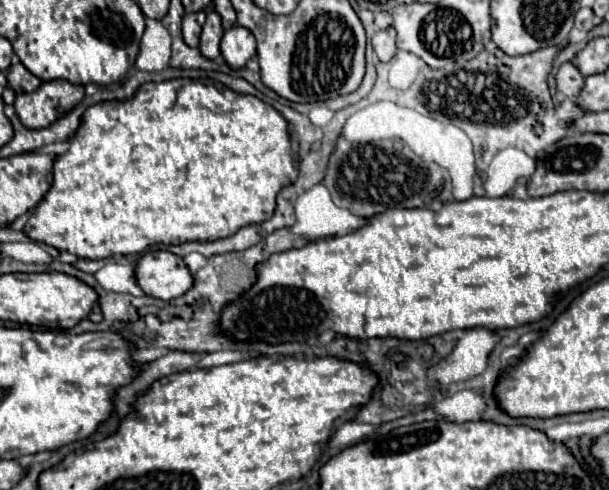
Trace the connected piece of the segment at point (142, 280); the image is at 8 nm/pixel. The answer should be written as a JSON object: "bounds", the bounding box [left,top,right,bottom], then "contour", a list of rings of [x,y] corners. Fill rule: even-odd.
{"bounds":[137,251,195,301],"contour":[[[153,251],[137,261],[137,283],[149,297],[169,301],[185,295],[195,281],[181,257]]]}

